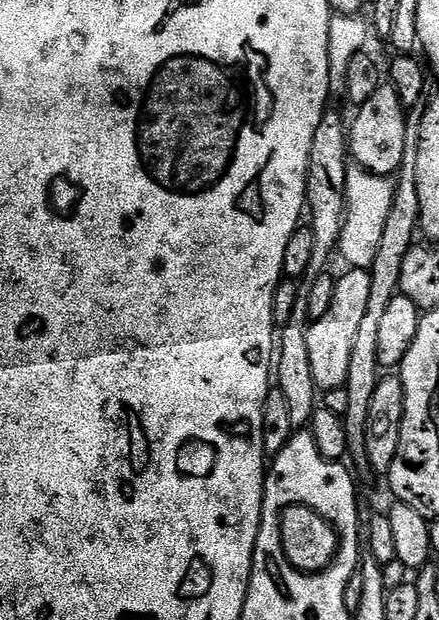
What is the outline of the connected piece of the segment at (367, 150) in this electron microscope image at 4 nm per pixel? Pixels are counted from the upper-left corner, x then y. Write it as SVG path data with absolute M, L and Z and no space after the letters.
M385 82L367 102L363 102L353 116L353 124L347 128L347 152L356 167L366 172L374 172L376 176L392 177L397 174L403 162L404 143L407 126L405 125L407 110L399 102L397 91L392 84Z

